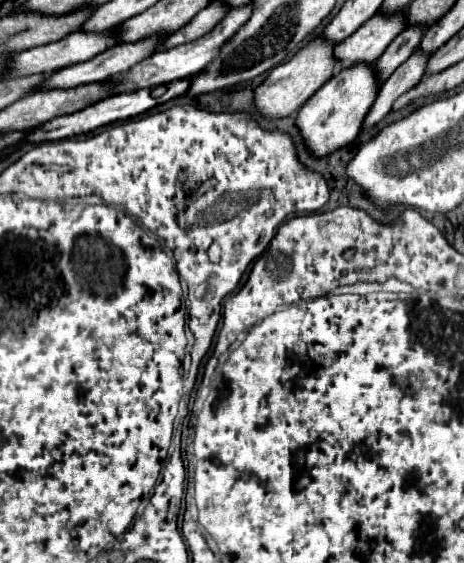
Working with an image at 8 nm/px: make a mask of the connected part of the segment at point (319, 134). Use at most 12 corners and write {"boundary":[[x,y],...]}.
{"boundary":[[375,62],[341,68],[297,116],[317,158],[361,132],[379,96]]}

